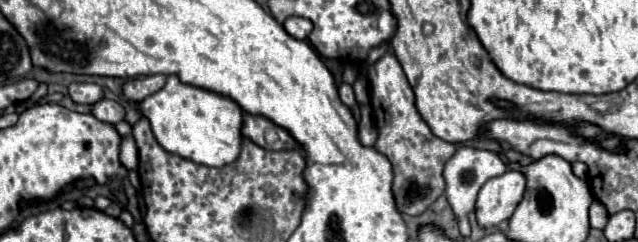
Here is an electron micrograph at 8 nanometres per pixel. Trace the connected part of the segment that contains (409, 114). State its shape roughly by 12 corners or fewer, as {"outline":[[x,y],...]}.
{"outline":[[393,52],[369,64],[375,148],[399,212],[445,192],[457,146],[437,138]]}

